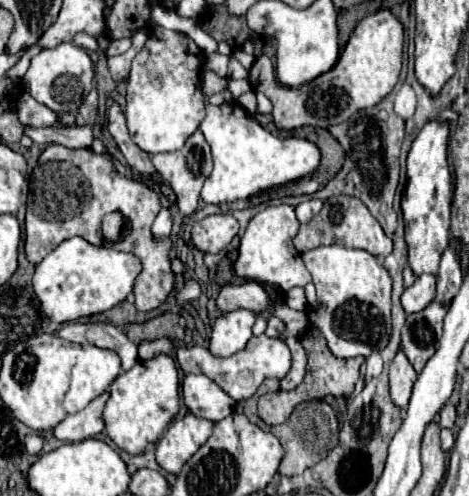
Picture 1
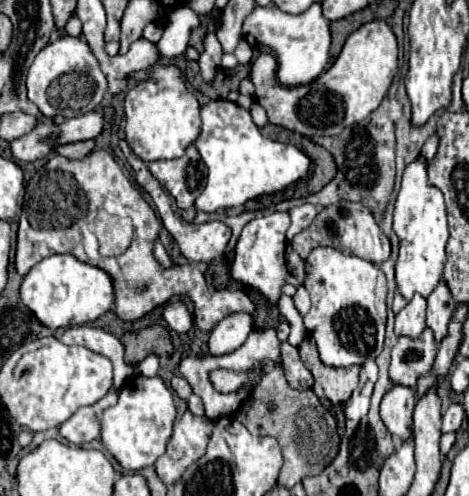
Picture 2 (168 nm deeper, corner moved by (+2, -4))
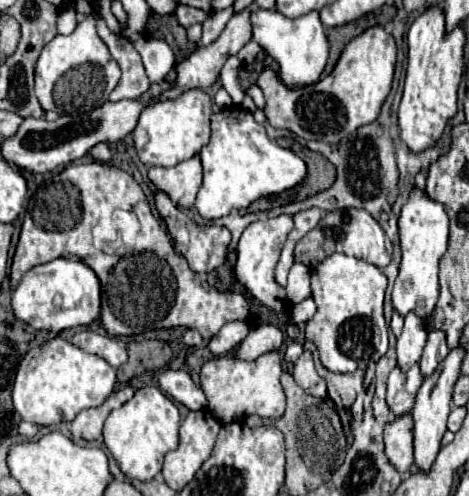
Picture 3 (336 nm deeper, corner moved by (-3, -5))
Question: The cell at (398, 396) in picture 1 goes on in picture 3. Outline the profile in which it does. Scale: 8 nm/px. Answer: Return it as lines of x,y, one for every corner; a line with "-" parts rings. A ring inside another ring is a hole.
402,414
396,416
392,422
384,428
384,444
386,444
386,456
390,458
392,466
400,474
408,472
408,468
414,462
412,456
412,416

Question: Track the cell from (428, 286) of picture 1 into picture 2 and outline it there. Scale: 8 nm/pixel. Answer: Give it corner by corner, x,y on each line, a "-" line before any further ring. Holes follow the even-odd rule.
415,295
395,317
395,335
397,337
419,337
425,329
425,307
427,301
421,295

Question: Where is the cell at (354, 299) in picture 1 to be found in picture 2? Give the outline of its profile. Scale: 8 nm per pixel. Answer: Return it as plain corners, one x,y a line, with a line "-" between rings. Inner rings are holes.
319,247
313,249
311,255
305,261
305,281
303,287
311,295
311,309
303,317
307,333
315,339
317,351
321,361
327,367
351,367
361,365
365,359
375,359
383,349
385,339
385,319
387,319
387,307
385,307
385,275
383,271
373,265
371,261
365,261
355,255
343,255
341,251
333,247

